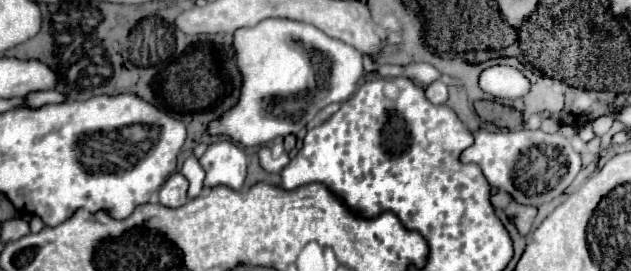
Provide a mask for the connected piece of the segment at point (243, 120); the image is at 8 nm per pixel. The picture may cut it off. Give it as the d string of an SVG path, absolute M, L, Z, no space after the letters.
M266 18L258 22L252 28L240 28L234 32L234 48L236 48L236 62L238 68L244 74L242 94L238 104L226 112L220 120L210 124L210 134L226 134L234 142L240 142L244 146L258 146L274 140L276 136L288 136L298 134L320 108L332 102L344 102L354 94L358 80L364 74L362 68L362 54L336 40L326 36L316 26L296 22L296 20L284 20L284 18Z

